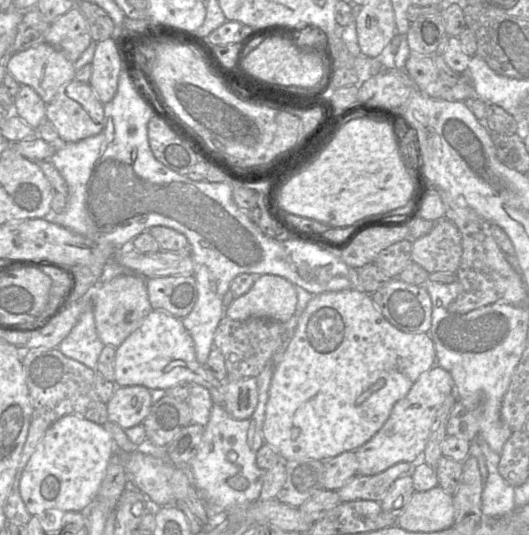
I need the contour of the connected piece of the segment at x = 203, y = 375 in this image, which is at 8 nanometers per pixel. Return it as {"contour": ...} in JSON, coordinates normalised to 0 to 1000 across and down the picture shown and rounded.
{"contour":[[[287,578],[261,615],[219,650],[219,721],[267,720],[280,727],[316,729],[340,714],[380,720],[393,727],[405,755],[423,761],[425,712],[410,710],[371,669],[365,636],[344,598],[329,589]]]}

